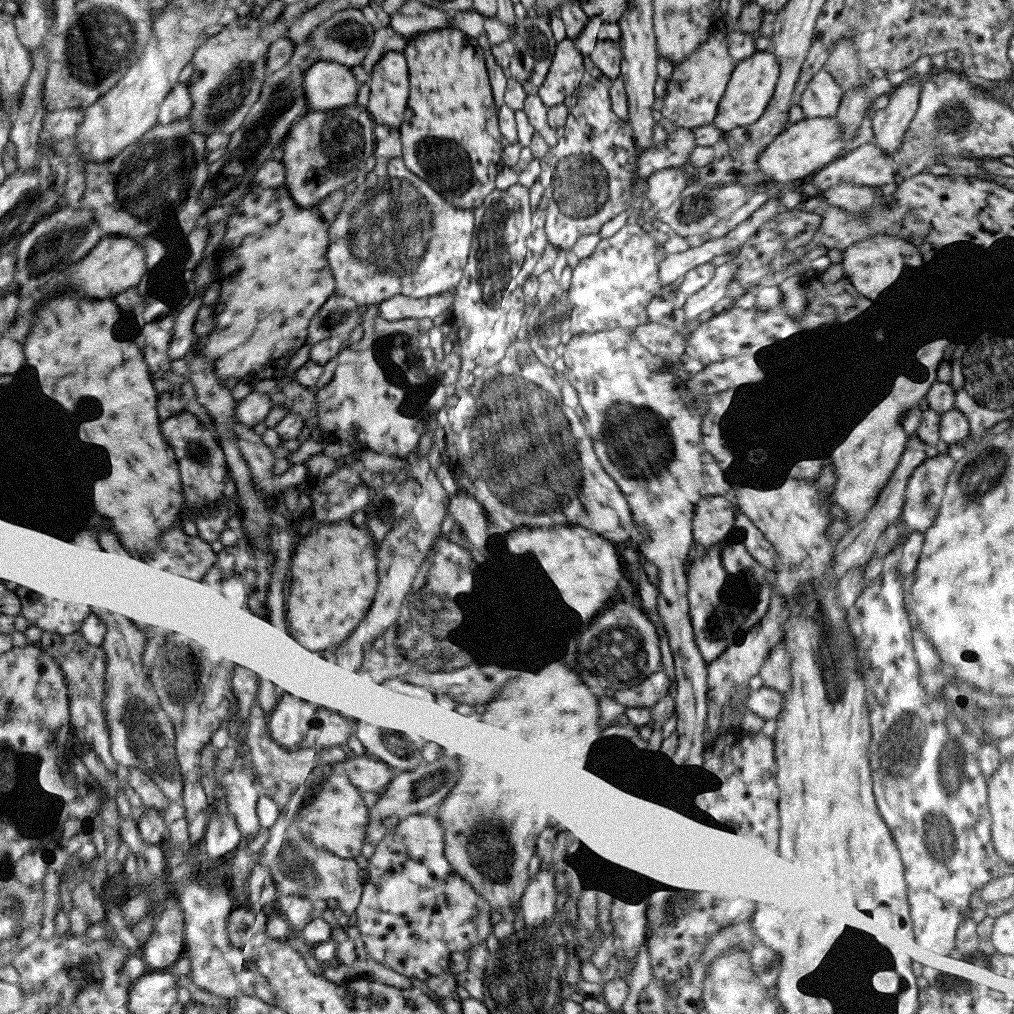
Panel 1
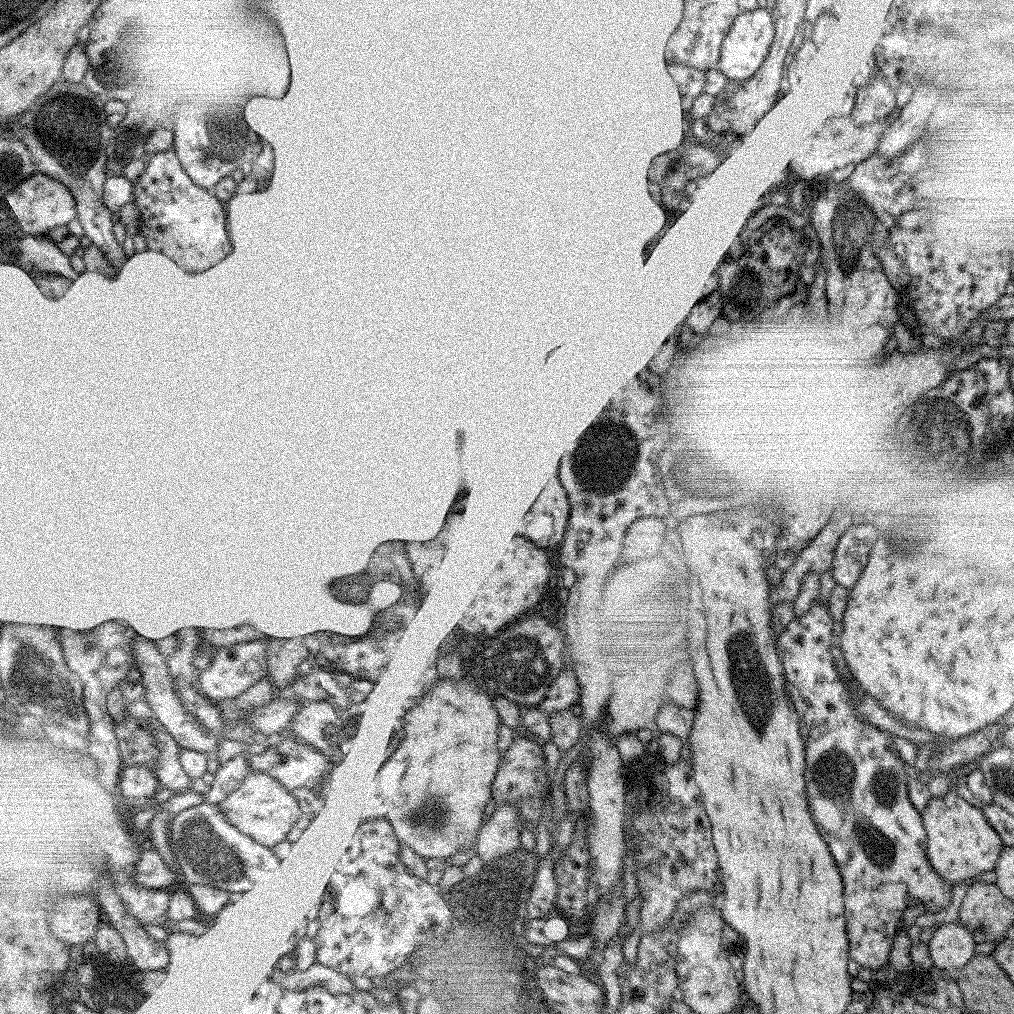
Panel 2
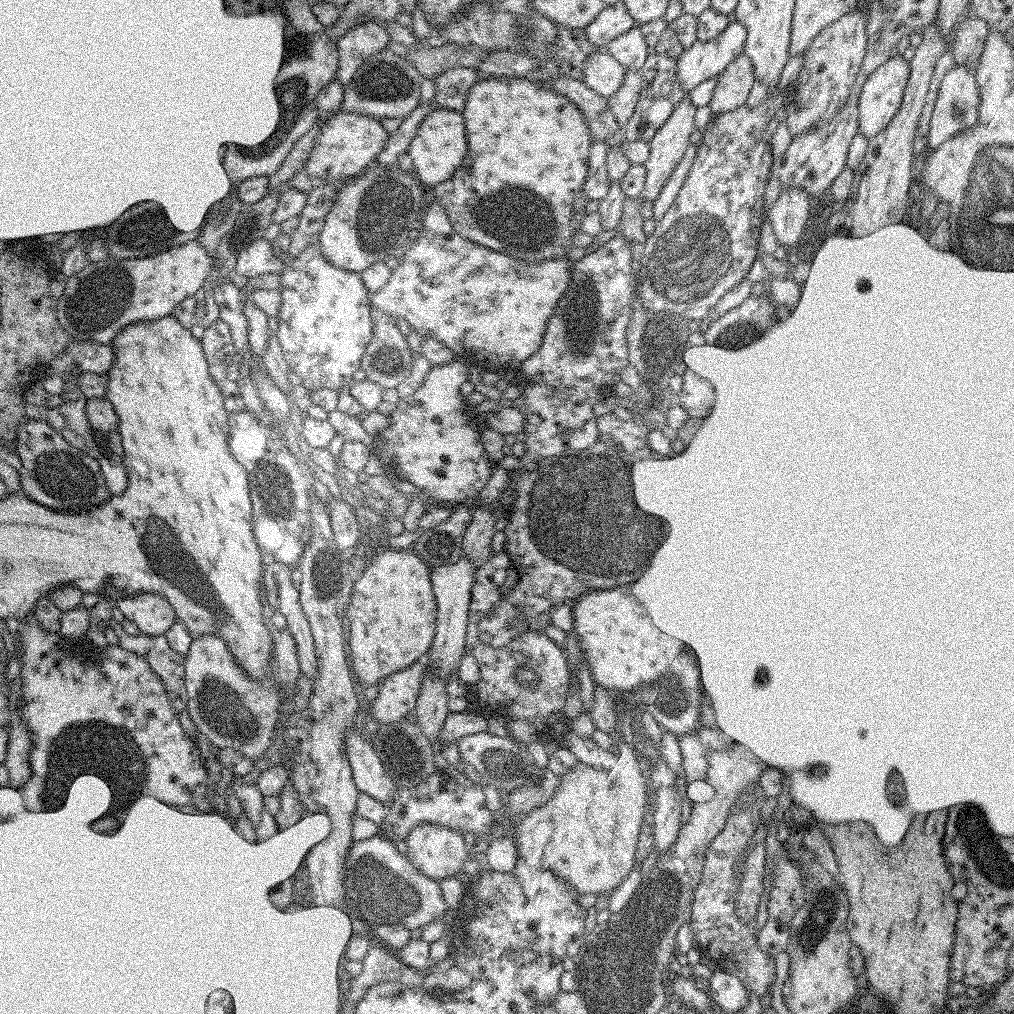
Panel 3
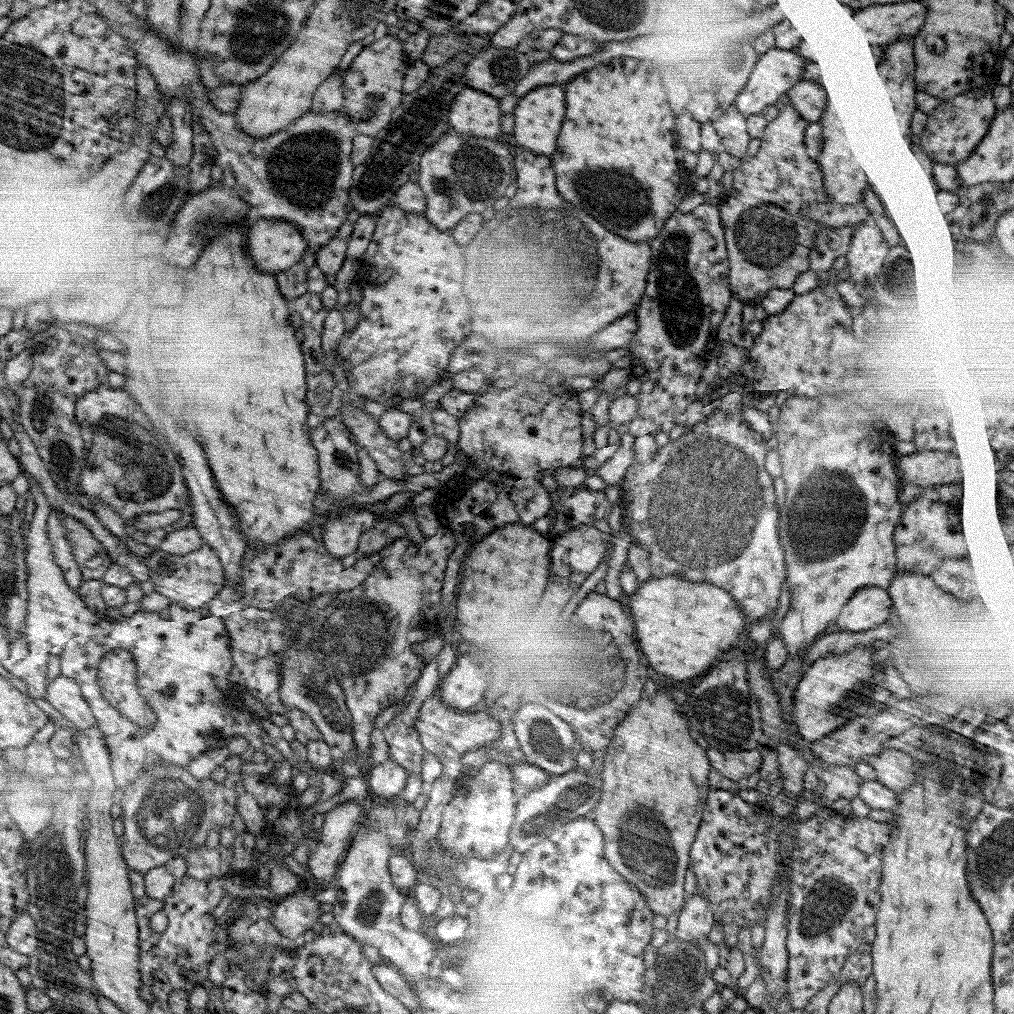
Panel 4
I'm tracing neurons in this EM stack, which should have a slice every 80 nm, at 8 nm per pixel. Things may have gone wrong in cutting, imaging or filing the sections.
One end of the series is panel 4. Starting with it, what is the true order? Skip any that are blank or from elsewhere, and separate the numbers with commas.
4, 1, 2, 3

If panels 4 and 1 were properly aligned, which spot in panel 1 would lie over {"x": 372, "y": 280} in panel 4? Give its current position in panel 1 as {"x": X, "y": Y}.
{"x": 228, "y": 270}

